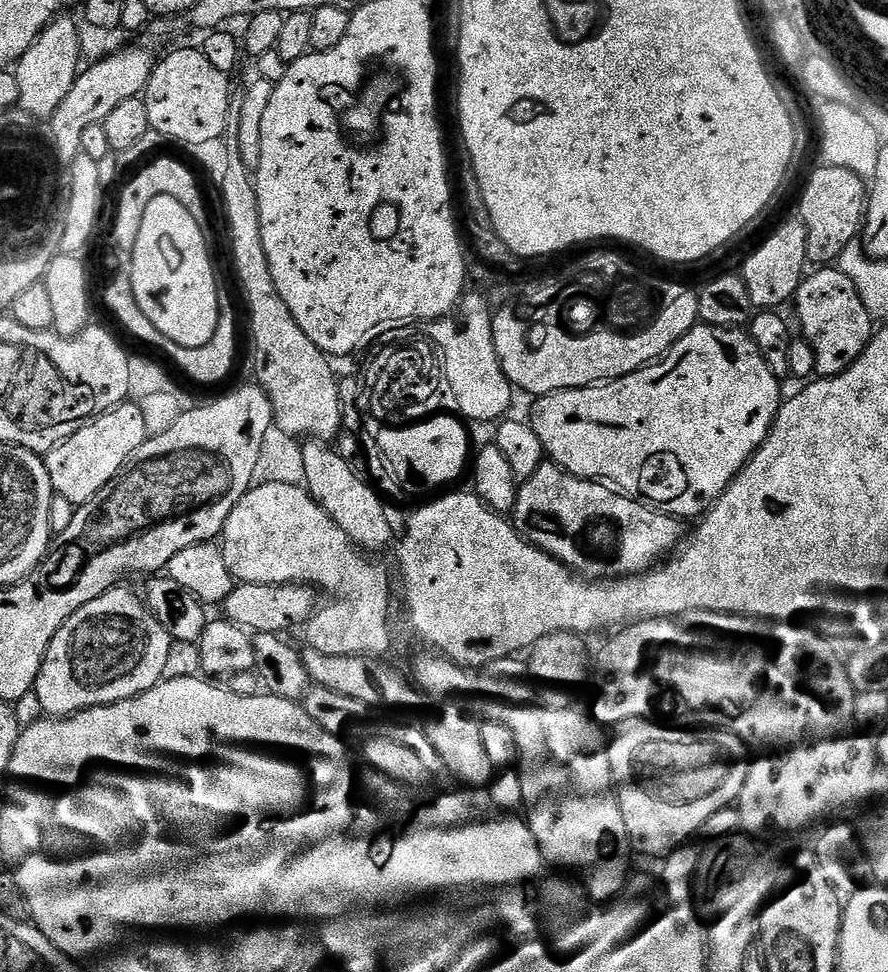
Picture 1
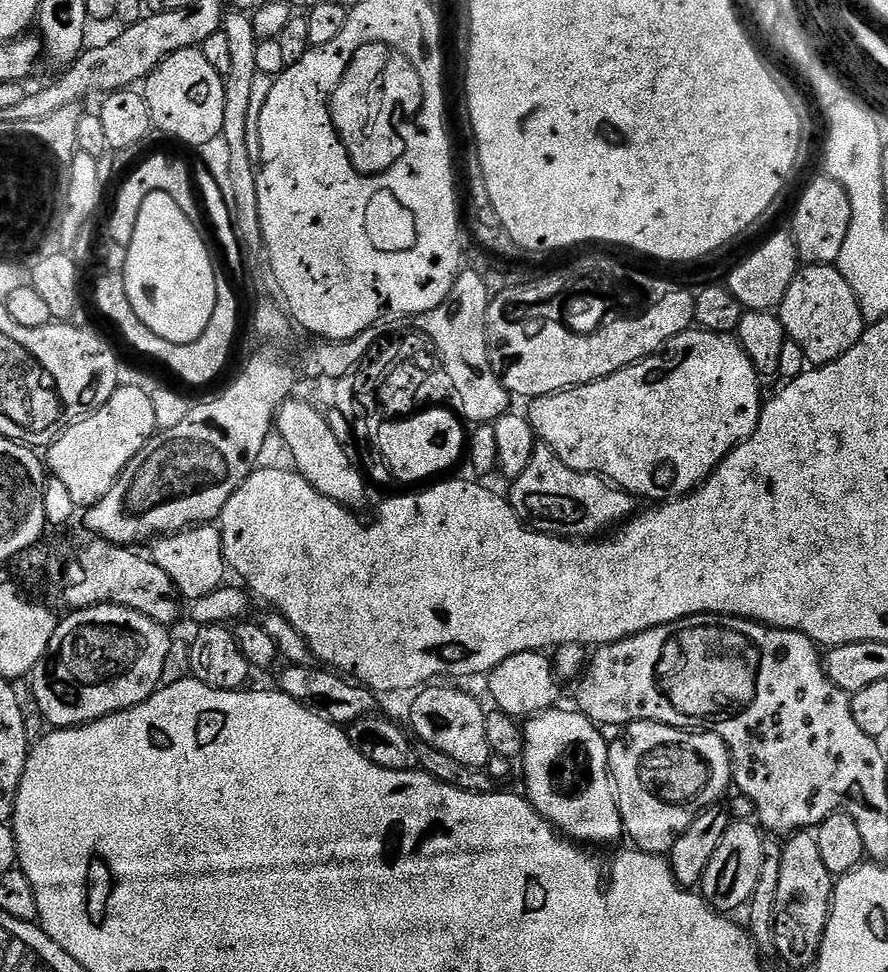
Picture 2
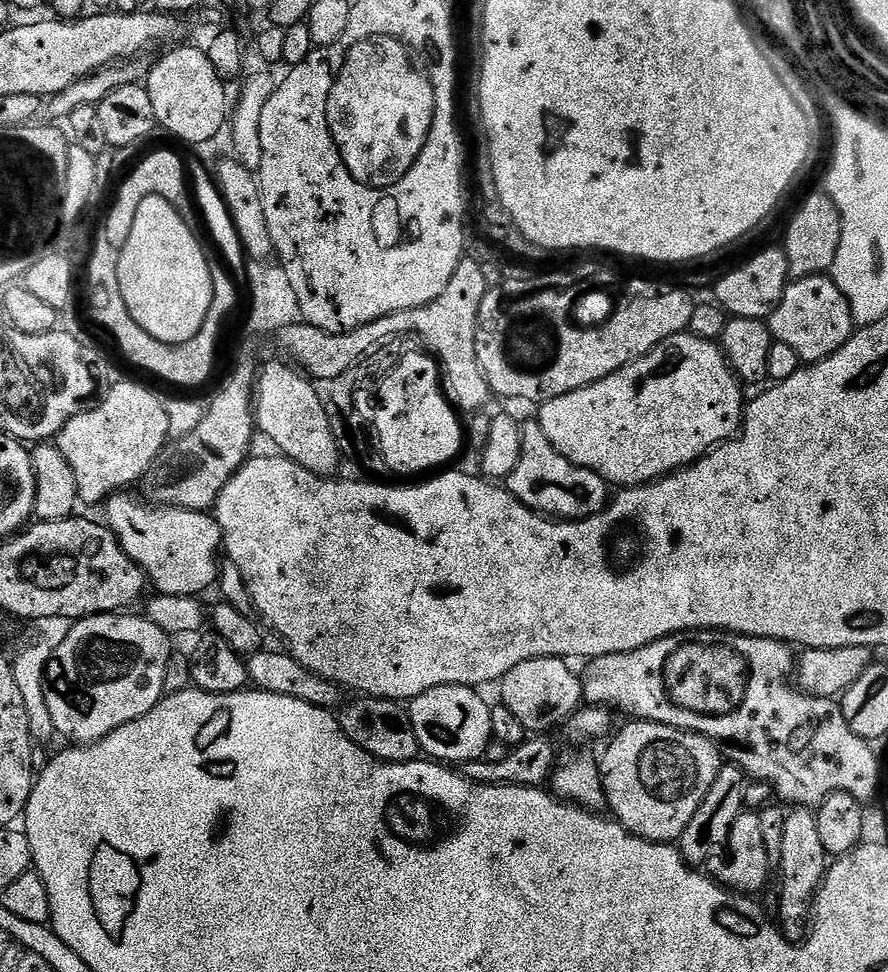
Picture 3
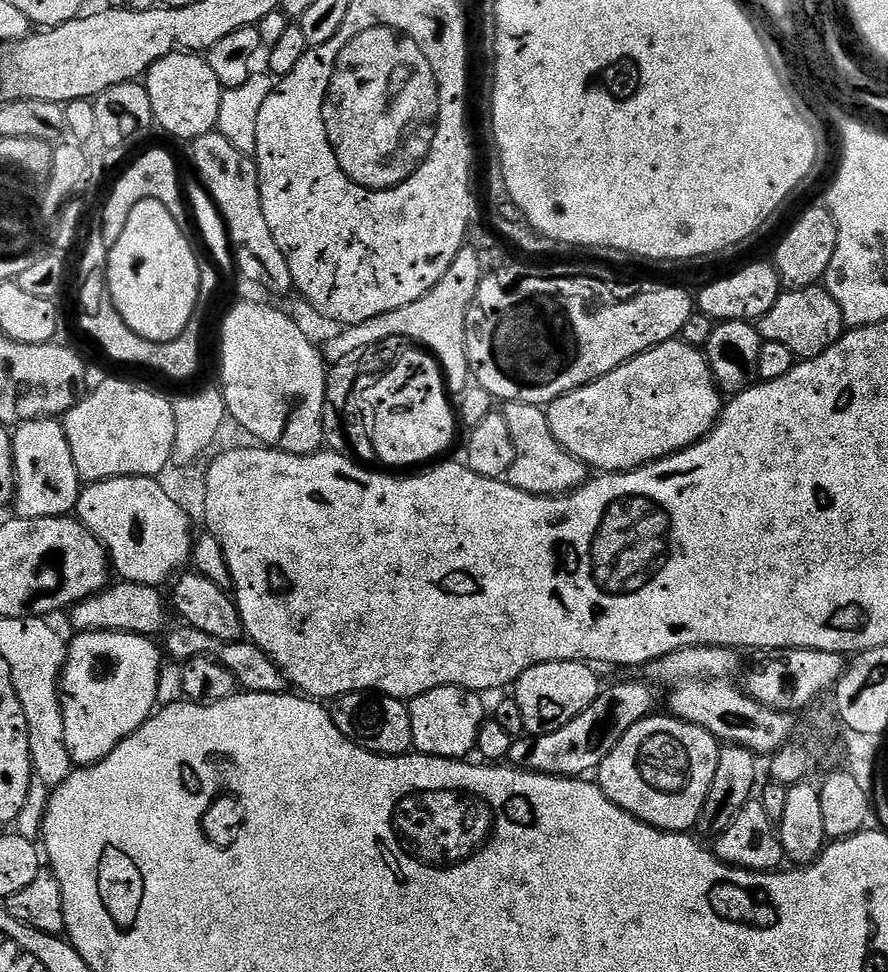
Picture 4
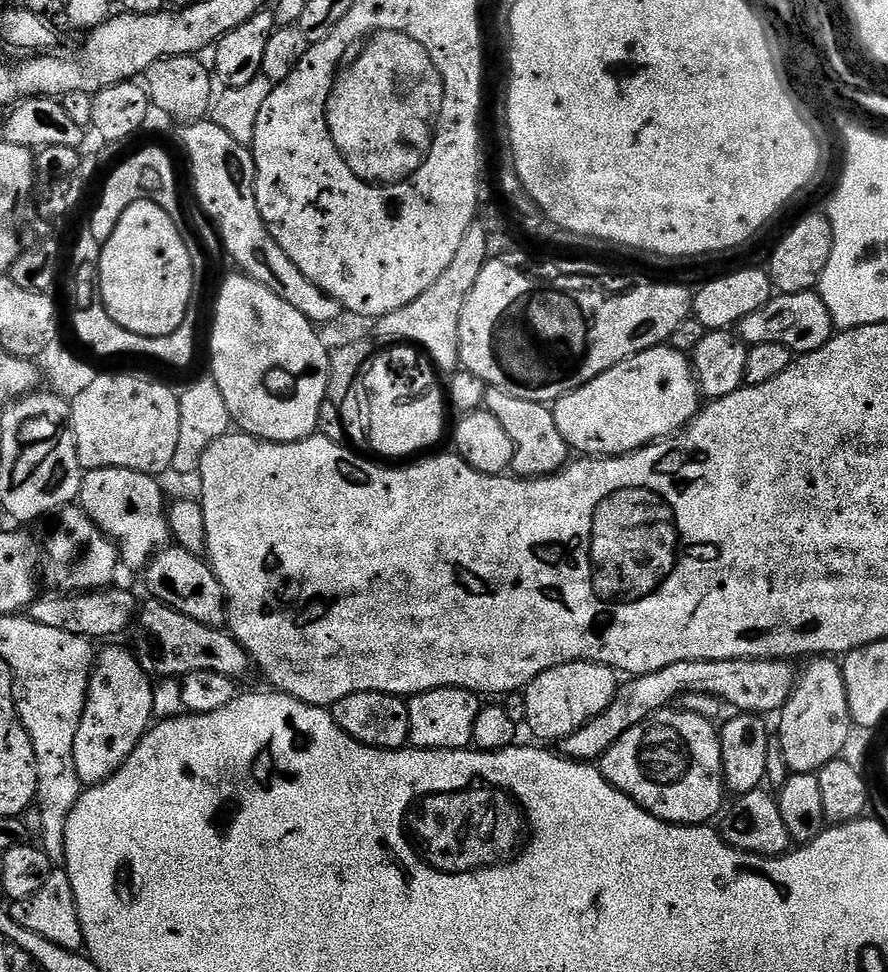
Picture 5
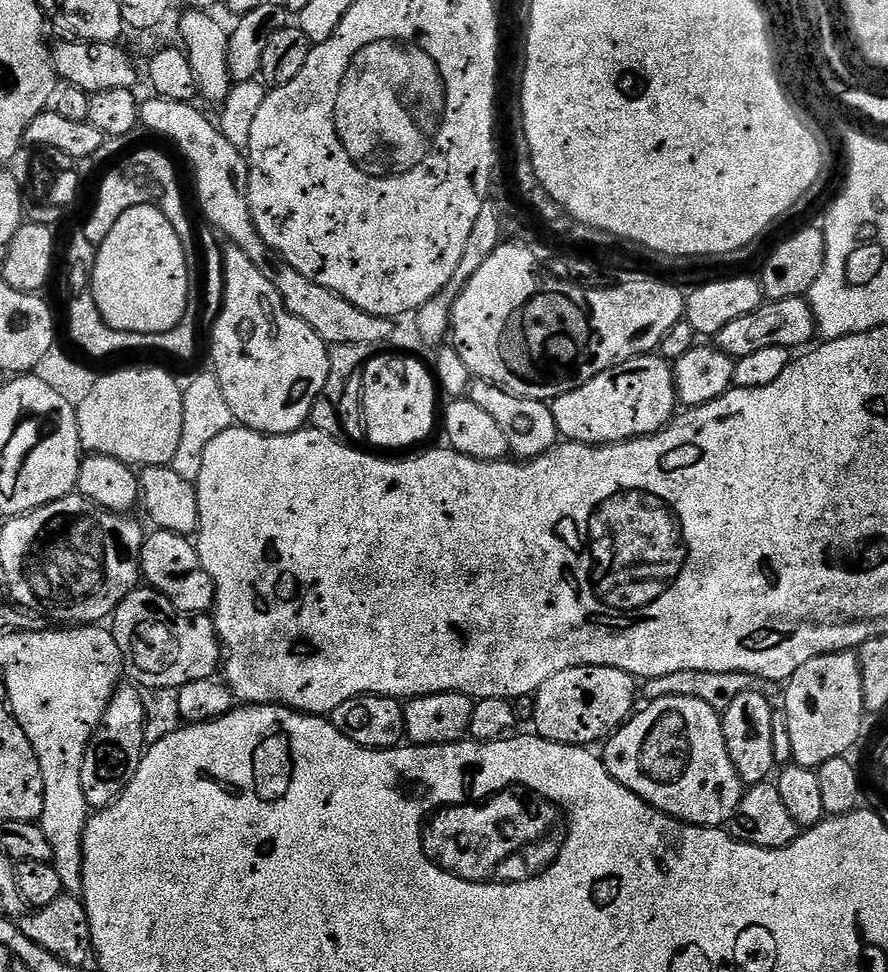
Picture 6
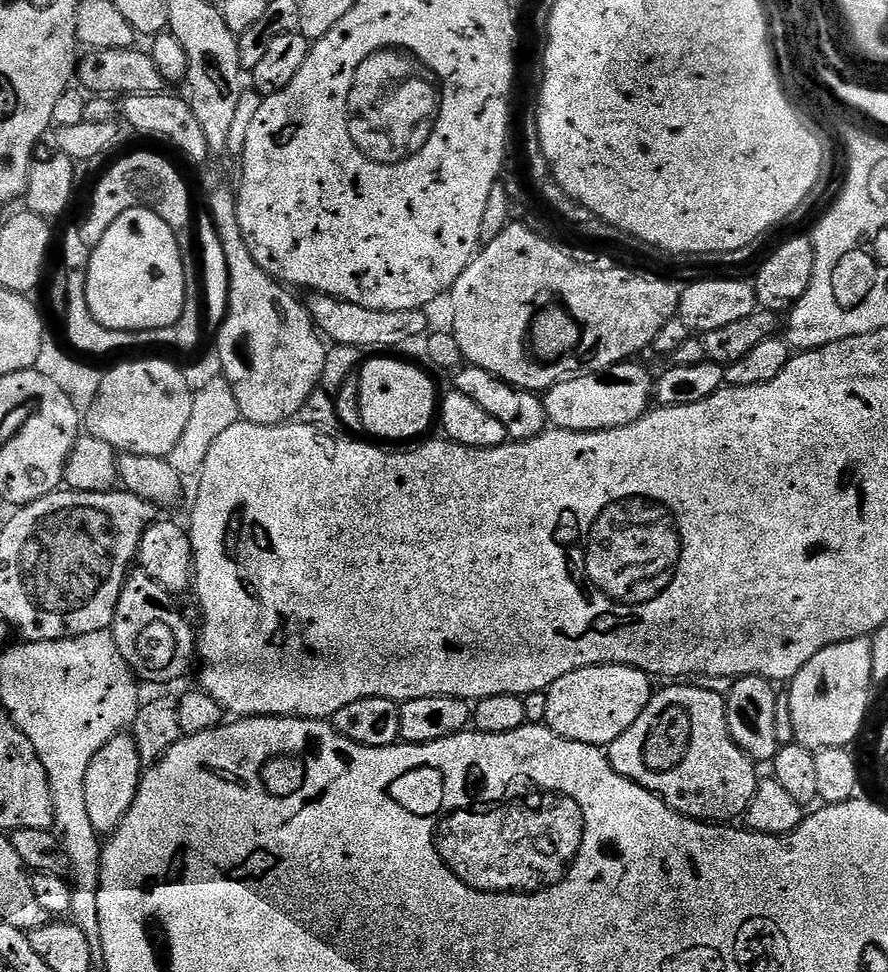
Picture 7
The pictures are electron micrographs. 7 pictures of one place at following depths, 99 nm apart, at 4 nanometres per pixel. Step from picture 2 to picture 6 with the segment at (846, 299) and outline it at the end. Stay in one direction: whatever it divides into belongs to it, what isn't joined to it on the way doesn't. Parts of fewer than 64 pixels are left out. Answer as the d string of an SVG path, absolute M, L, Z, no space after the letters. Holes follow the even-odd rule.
M795 296L785 300L768 300L761 304L756 312L742 314L742 318L734 318L734 322L729 322L728 325L722 326L722 330L718 330L718 334L714 337L714 344L715 347L722 349L723 352L737 361L746 358L746 354L766 350L769 346L800 350L811 345L813 343L813 341L811 342L812 336L816 335L816 319L811 306L805 297Z

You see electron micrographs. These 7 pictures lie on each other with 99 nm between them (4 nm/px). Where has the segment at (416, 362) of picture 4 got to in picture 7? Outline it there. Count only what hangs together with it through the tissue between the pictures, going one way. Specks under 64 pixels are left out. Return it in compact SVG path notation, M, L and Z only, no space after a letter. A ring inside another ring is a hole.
M380 354L377 360L368 360L365 359L363 363L361 363L358 371L360 374L360 409L362 410L362 422L364 423L364 432L367 435L377 436L372 437L375 438L377 441L380 442L388 442L384 440L412 440L415 441L417 438L415 436L420 436L423 434L424 431L427 430L431 424L434 424L434 417L437 415L438 412L438 395L436 396L436 388L432 385L432 380L430 377L427 376L426 373L423 372L420 368L415 368L412 364L407 364L404 360L387 360L387 355Z

